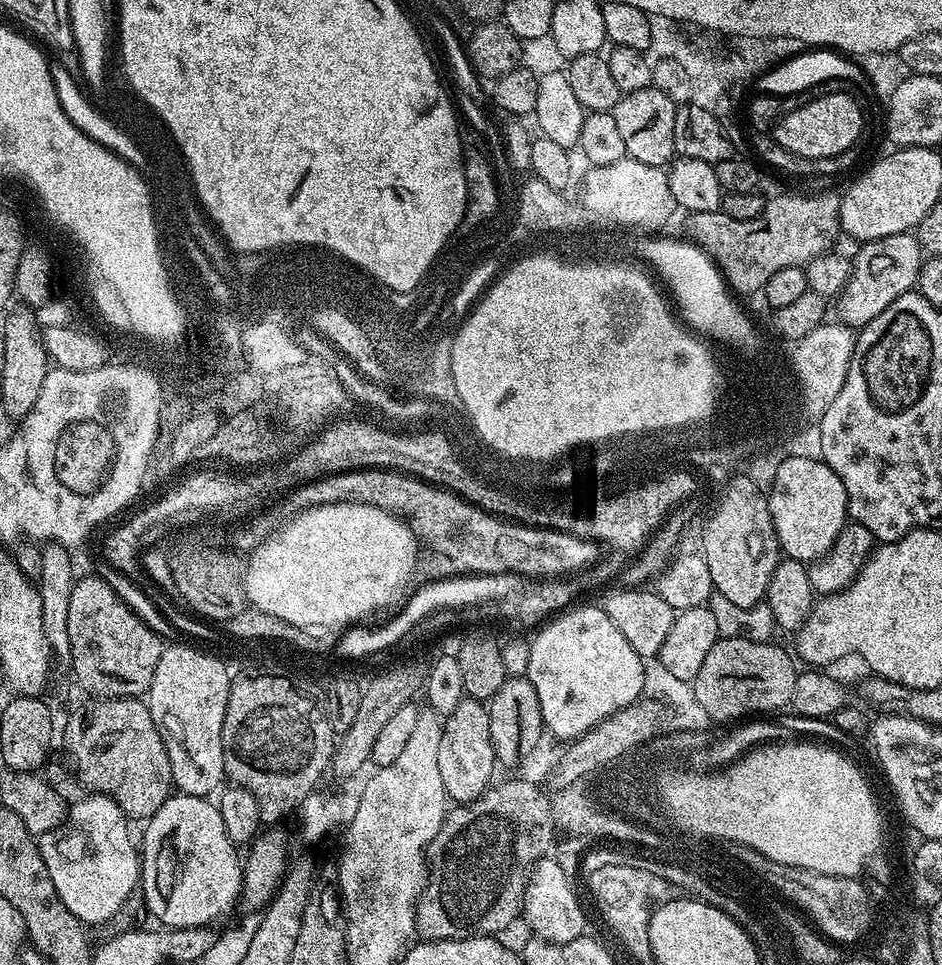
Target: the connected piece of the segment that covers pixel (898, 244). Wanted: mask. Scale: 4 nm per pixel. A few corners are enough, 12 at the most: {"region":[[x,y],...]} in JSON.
{"region":[[915,235],[869,240],[838,297],[859,330],[917,287]]}

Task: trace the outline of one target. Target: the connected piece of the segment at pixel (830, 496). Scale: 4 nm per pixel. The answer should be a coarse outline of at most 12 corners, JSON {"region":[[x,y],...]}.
{"region":[[786,457],[767,497],[780,551],[817,560],[849,523],[823,459]]}

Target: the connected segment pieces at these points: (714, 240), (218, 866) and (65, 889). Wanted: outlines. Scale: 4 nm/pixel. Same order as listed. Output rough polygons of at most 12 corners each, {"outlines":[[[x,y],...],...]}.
{"outlines":[[[839,193],[780,194],[761,215],[676,206],[663,229],[737,294],[833,251]],[[173,794],[162,825],[184,844],[194,870],[194,910],[170,906],[167,929],[211,925],[242,896],[242,856],[220,809]],[[109,796],[71,805],[38,843],[85,926],[141,883],[130,820]]]}

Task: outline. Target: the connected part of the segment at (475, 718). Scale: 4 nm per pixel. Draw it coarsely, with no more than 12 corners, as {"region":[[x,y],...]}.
{"region":[[465,698],[446,717],[449,801],[479,801],[498,768],[490,714]]}

